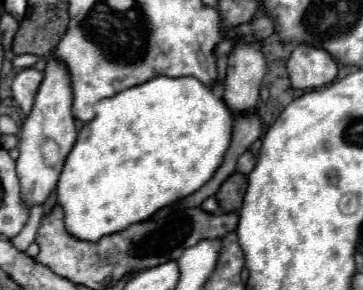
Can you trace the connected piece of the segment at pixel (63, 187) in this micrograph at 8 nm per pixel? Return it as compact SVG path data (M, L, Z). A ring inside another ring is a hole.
M154 76L144 84L100 100L96 104L96 118L78 132L78 140L58 180L58 202L64 206L68 232L80 240L96 242L104 234L124 230L132 222L142 222L162 206L202 188L222 164L232 138L232 122L234 116L222 96L192 76Z

